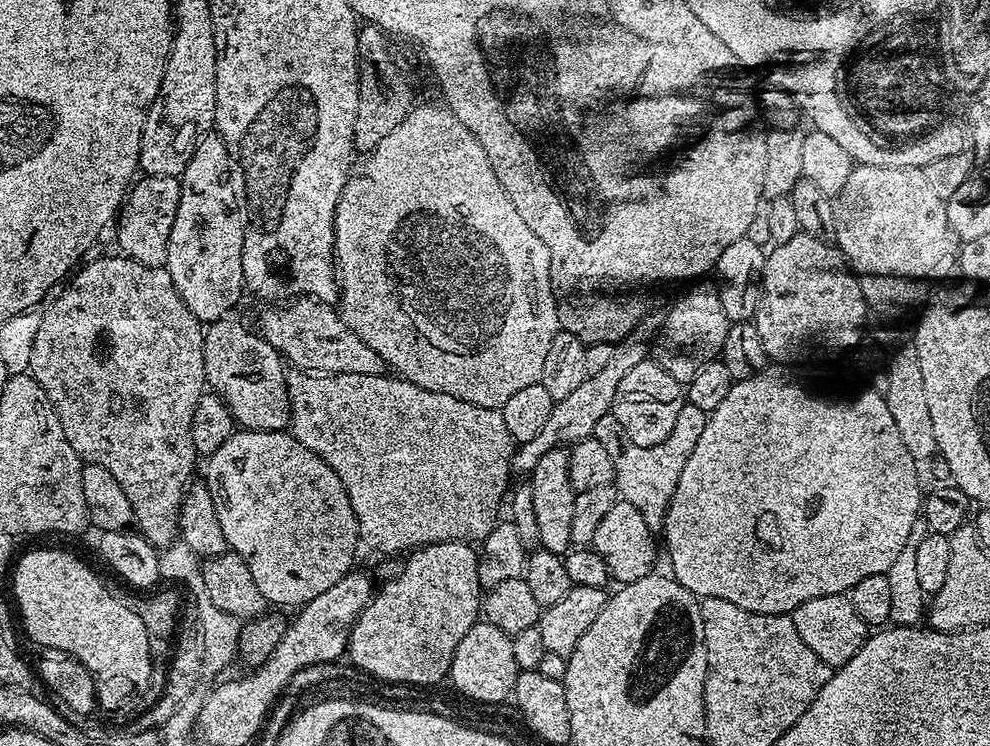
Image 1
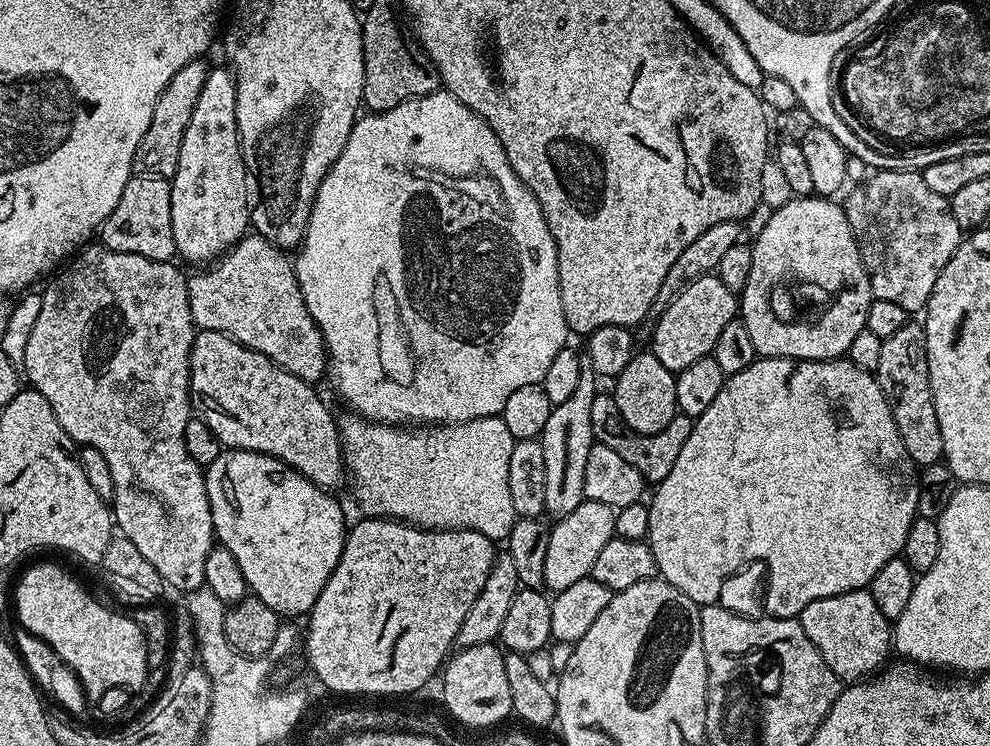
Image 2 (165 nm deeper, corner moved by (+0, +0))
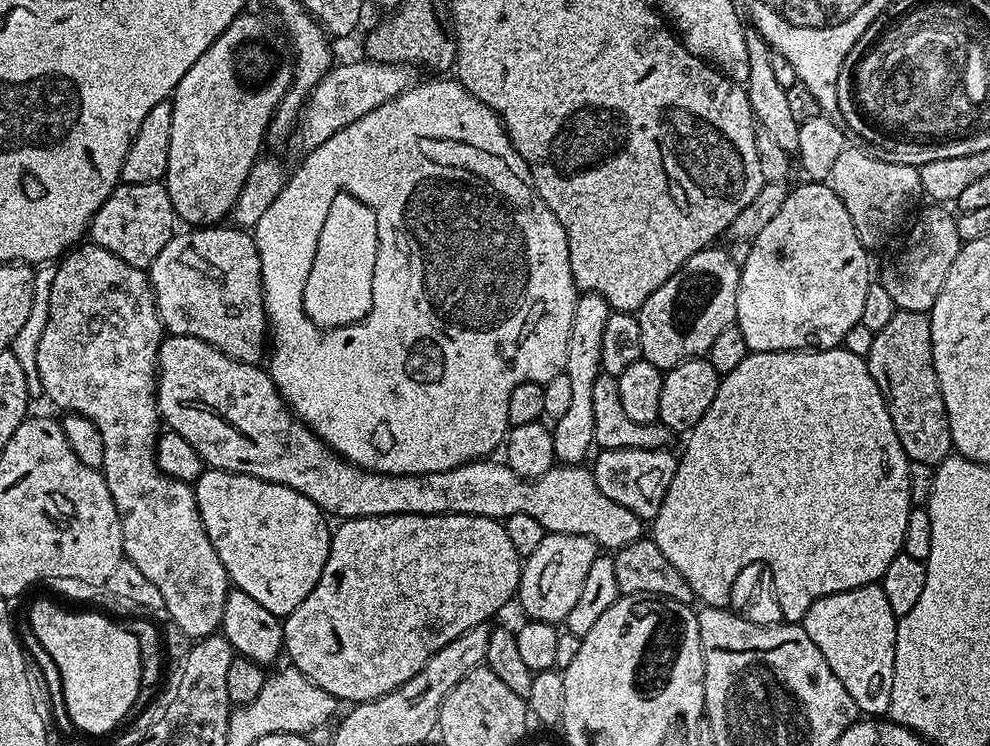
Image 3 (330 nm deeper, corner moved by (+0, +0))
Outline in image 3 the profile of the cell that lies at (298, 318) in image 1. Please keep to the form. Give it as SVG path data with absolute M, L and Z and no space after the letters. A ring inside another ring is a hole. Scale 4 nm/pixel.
M239 226L177 231L150 269L152 293L165 333L198 338L238 362L260 364L270 340L260 255L251 231Z

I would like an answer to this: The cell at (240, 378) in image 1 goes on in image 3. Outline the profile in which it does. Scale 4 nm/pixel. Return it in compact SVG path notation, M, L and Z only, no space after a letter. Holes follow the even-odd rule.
M168 334L160 341L156 359L156 405L161 421L171 431L182 434L182 438L186 438L186 442L190 442L190 446L198 450L209 469L241 472L247 476L262 478L266 482L281 484L290 490L298 490L298 494L310 498L310 502L314 502L321 512L329 517L340 516L336 518L357 520L363 516L394 514L470 514L503 522L510 514L530 514L530 518L542 522L545 533L590 536L593 542L604 550L625 548L641 539L646 532L645 521L626 510L626 506L618 506L618 502L606 498L606 494L598 490L598 482L594 482L591 471L575 464L553 466L549 472L533 480L514 474L514 470L510 470L507 463L499 459L496 461L496 458L481 458L450 470L417 476L391 476L368 472L357 464L351 464L330 445L319 440L288 407L260 364L238 362L198 338Z

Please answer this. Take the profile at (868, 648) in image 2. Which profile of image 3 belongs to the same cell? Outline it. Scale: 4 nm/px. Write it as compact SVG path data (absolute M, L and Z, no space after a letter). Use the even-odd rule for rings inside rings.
M874 583L818 598L802 621L810 642L822 650L826 666L834 670L838 682L846 686L846 694L854 698L857 709L868 718L883 717L890 706L897 619L879 583Z

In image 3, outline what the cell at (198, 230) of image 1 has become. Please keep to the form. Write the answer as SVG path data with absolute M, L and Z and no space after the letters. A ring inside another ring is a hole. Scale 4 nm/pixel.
M245 10L222 30L222 34L186 70L186 78L178 82L172 101L174 122L170 122L170 162L166 187L177 217L188 226L216 226L231 213L244 189L246 178L254 162L262 155L268 123L281 98L292 84L293 57L285 33L275 23L253 10Z

